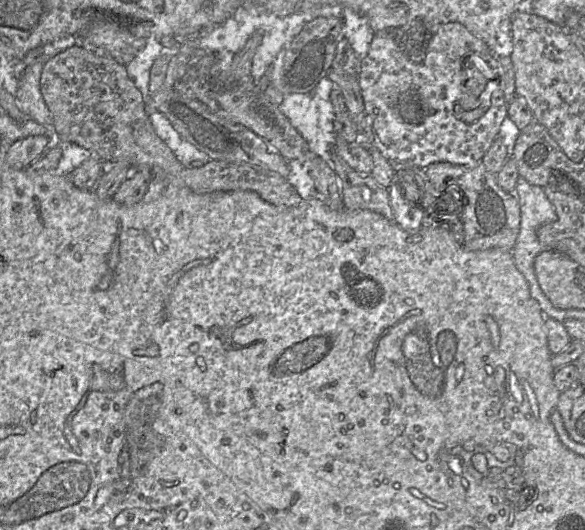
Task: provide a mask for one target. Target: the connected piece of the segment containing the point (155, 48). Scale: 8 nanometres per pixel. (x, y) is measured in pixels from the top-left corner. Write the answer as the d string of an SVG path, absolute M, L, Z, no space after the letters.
M148 36L144 48L132 61L126 64L127 73L141 92L145 105L147 105L149 98L151 67L160 55L161 50L161 44L153 36Z

